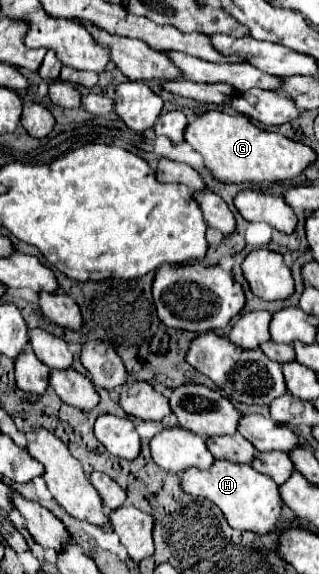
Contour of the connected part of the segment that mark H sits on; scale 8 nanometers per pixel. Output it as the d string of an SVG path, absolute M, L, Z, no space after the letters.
M216 460L210 470L196 470L196 468L186 470L184 474L180 474L180 484L184 492L214 502L222 510L232 528L250 530L260 536L276 532L276 524L280 520L284 504L280 500L280 490L272 478L256 472L250 464L232 464Z

